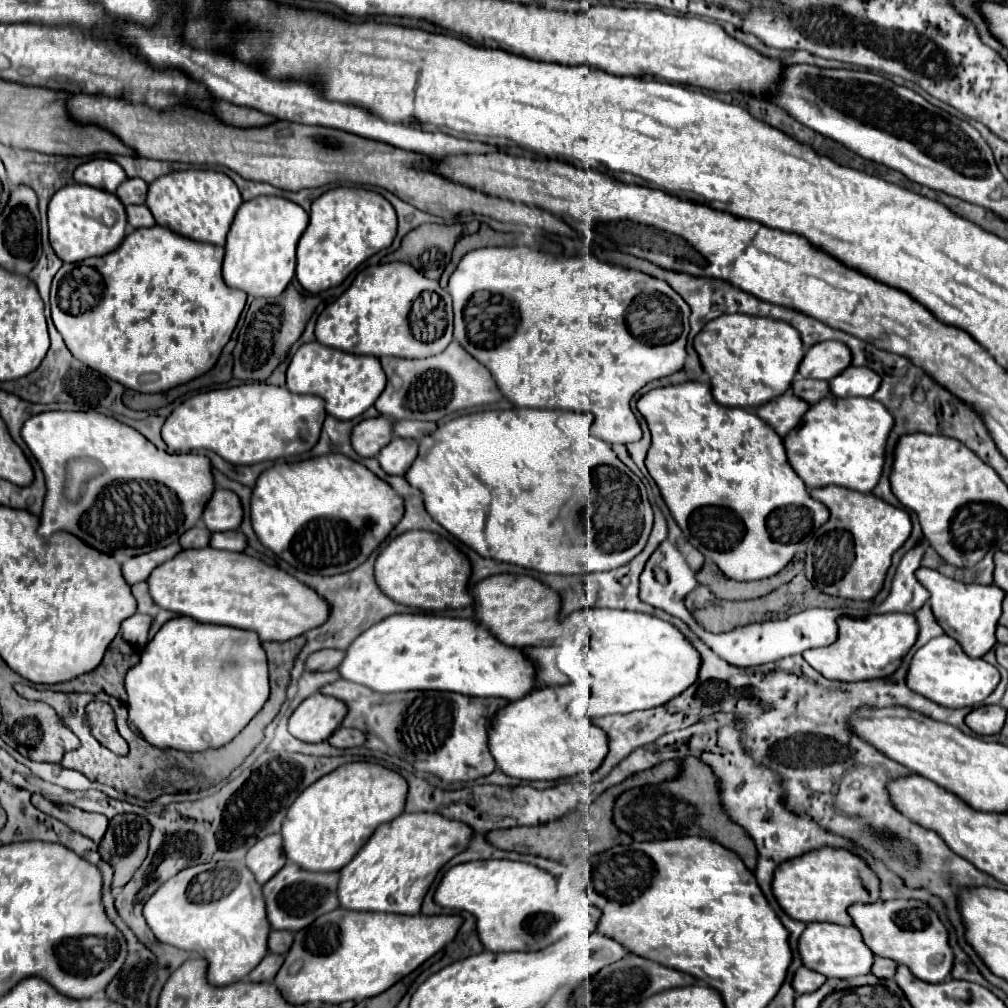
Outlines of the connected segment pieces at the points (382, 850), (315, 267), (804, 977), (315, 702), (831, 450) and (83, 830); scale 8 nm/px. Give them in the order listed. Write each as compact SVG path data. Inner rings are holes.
M404 812L392 822L382 824L368 844L354 856L350 864L340 870L338 900L342 908L348 910L368 910L368 912L396 912L396 914L420 914L422 900L432 886L440 868L452 860L456 854L464 852L472 842L474 830L458 820L450 820L436 812Z
M332 188L312 202L310 224L298 242L296 278L310 294L340 286L366 258L388 248L394 236L396 212L382 194L366 188Z
M802 966L802 968L798 968L792 986L794 986L794 990L796 990L798 994L806 994L806 992L814 992L814 990L820 988L824 982L826 982L826 978L824 978L820 972L814 972L814 970Z
M318 692L294 710L288 720L288 728L292 736L304 742L324 742L336 728L340 728L346 712L348 706L342 700Z
M826 396L810 406L802 422L784 438L784 446L792 468L810 490L836 484L858 492L872 492L882 476L892 426L892 414L874 398Z
M32 794L32 804L42 810L44 814L50 814L50 816L56 816L60 822L68 824L72 830L100 842L106 828L108 828L108 818L104 814L94 814L94 812L86 812L86 810L80 810L76 806L60 806L60 804L54 804L50 800L46 800L44 796L40 794Z

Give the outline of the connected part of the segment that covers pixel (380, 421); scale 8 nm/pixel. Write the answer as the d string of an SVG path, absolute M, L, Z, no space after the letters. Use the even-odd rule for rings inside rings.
M386 416L362 420L352 432L352 446L360 456L376 456L392 438L394 422Z

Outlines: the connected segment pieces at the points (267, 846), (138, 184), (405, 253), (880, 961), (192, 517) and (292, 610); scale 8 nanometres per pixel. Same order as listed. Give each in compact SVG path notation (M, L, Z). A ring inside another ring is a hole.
M272 834L258 840L246 854L246 866L254 872L260 884L266 884L282 866L286 864L286 854L282 850L282 836Z
M128 178L118 186L116 196L122 200L124 206L130 206L130 204L144 204L146 192L148 192L148 184L144 180Z
M422 224L402 238L398 252L386 254L384 262L400 260L412 264L424 276L438 280L450 262L450 254L462 236L462 224Z
M876 958L874 966L872 966L872 974L878 978L892 978L896 972L896 962L892 960L884 960L884 958Z
M42 412L26 420L22 428L22 438L32 450L34 458L40 462L48 492L42 510L40 534L50 536L58 530L70 532L84 540L88 546L114 556L118 562L126 558L152 552L176 542L188 528L196 526L202 512L214 492L214 476L210 458L202 454L168 454L158 450L150 440L146 440L138 430L118 422L116 418L98 412ZM74 458L94 458L104 466L104 472L88 482L86 492L78 502L68 502L64 498L66 464Z
M212 546L182 550L150 574L148 586L154 602L166 610L198 622L252 630L262 642L298 638L322 626L330 616L330 604L286 570L268 566L244 552L216 550Z

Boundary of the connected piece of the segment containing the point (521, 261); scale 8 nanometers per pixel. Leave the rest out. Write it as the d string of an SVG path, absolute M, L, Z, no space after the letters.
M528 246L478 248L478 250L468 252L460 260L458 268L450 276L448 292L454 300L454 338L460 342L460 346L466 348L466 352L470 352L478 362L482 362L492 372L500 392L510 402L514 402L516 406L526 406L526 408L560 408L560 410L592 412L594 414L594 434L600 436L608 444L630 444L630 442L638 442L642 438L642 428L638 424L638 418L630 410L632 396L640 388L644 388L648 382L682 370L682 366L688 358L686 342L688 342L688 332L690 332L690 324L688 324L690 306L684 302L684 298L678 292L674 292L668 286L668 282L648 276L640 270L616 266L616 280L612 280L612 284L600 284L600 280L596 280L596 276L584 276L584 272L580 272L580 260L576 260L576 256L572 256L572 258L554 256L548 252L532 250Z

